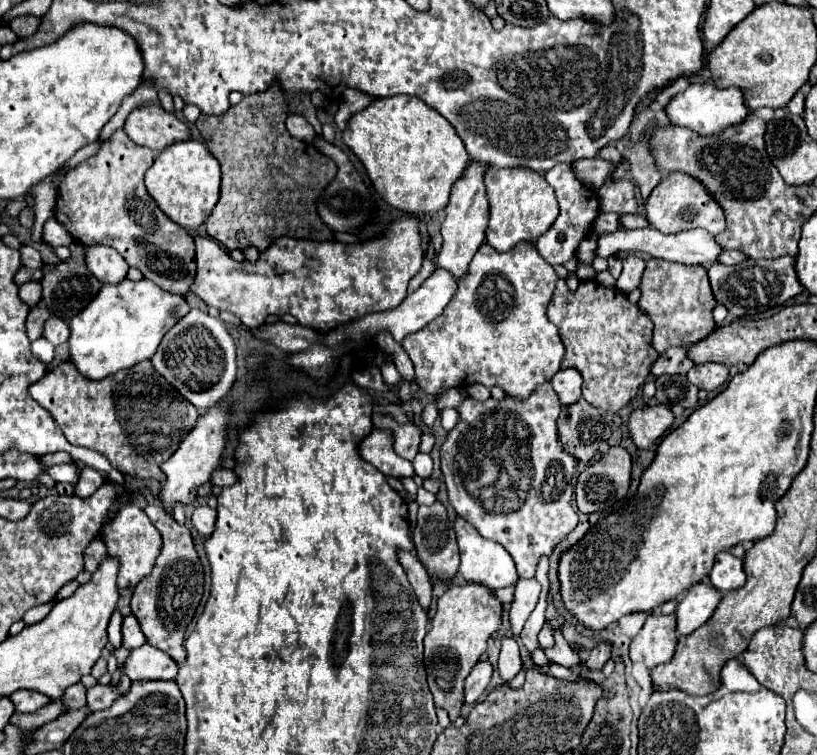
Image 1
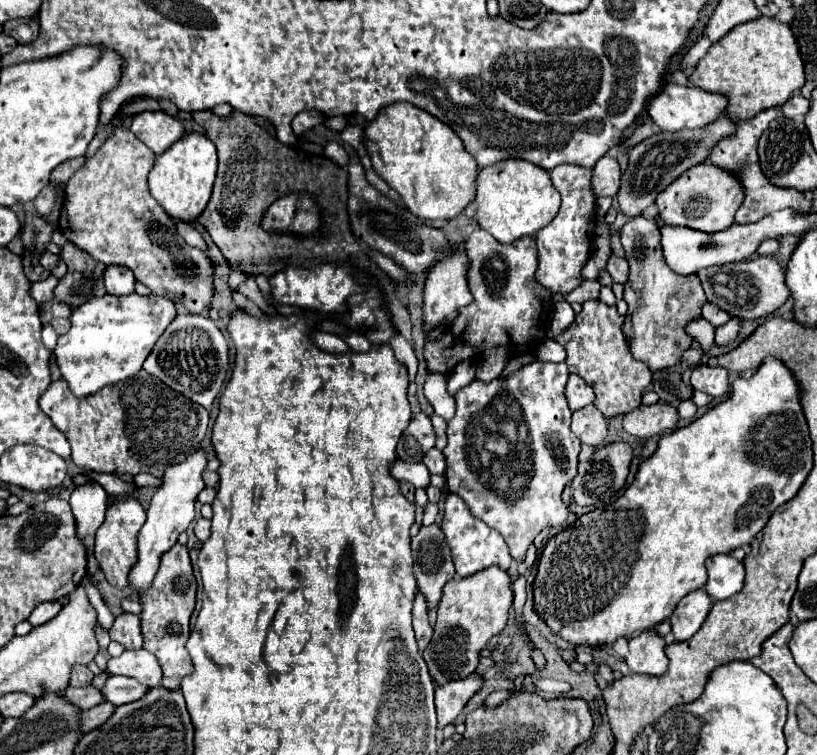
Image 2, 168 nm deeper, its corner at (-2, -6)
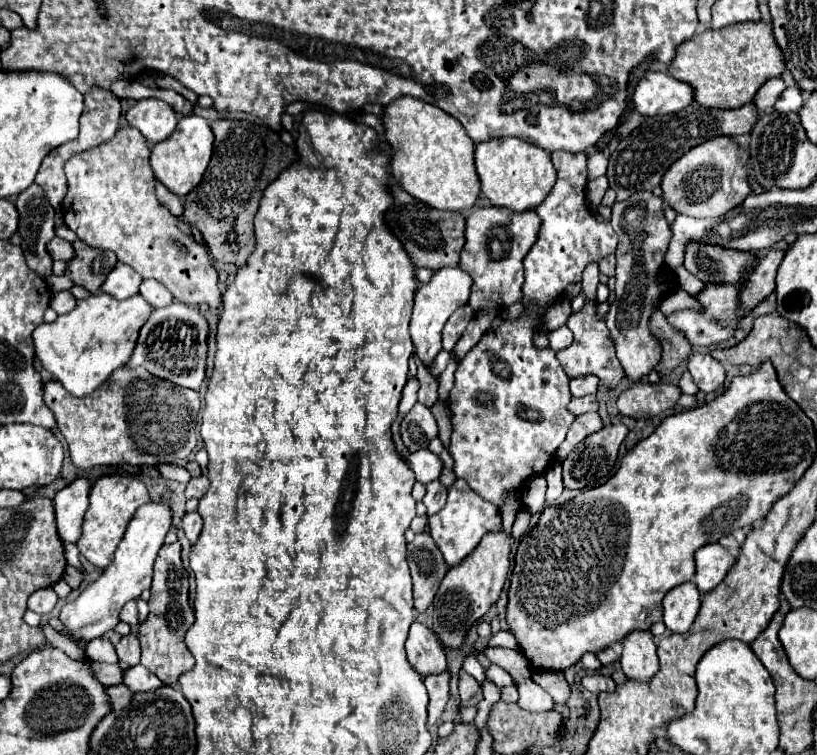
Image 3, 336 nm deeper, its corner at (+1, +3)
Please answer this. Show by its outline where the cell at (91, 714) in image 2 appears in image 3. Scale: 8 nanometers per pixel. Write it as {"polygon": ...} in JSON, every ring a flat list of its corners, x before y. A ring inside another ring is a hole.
{"polygon":[[123,683,115,685,115,687,107,687,107,697,109,697,109,707,111,711,121,711,129,699,131,699,131,691,127,691,127,687,123,687]]}

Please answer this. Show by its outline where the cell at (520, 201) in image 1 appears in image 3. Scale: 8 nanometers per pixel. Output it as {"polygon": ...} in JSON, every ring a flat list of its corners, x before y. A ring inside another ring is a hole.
{"polygon":[[517,137,493,139,475,147,475,167,481,181,481,193,497,209,525,213,537,209,555,185,555,167,547,151]]}

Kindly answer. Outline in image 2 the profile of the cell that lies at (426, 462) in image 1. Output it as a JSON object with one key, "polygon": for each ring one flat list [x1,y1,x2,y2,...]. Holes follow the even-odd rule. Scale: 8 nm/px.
{"polygon":[[432,448,432,450,424,456,424,460,422,460,422,462,430,468,430,472,432,472,432,474,444,474,444,470,446,470,444,454,442,454,440,450,436,450,436,448]]}

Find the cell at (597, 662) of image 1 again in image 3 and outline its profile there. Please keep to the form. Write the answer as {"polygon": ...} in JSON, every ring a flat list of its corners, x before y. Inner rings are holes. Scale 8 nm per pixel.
{"polygon":[[595,673,595,675,587,675,587,677,585,677,583,687,587,687,591,693,601,693,601,691,615,691,617,685,615,685,613,677]]}

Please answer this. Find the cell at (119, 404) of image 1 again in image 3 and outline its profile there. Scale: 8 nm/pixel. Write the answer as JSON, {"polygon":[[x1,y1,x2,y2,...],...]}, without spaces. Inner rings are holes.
{"polygon":[[121,367,95,393,73,397,59,381,45,383,45,405,55,413,59,431,67,439,71,461,89,469,95,465,157,465,187,459,197,441,197,415,201,397,193,389,183,389,159,379,143,367]]}

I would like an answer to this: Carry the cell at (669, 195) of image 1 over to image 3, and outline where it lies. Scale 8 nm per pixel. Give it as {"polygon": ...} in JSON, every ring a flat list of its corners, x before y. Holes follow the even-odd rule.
{"polygon":[[709,139,707,143,687,151,687,155,677,159,663,175,663,201,677,213,695,219,723,217,751,193,747,183,747,159,749,153,733,139]]}

